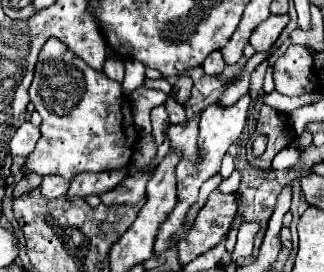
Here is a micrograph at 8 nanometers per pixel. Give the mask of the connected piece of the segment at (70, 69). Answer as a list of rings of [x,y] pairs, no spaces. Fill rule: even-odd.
[[[51,37],[39,53],[29,97],[43,117],[43,135],[27,157],[23,175],[35,171],[39,175],[61,175],[69,181],[81,171],[101,173],[121,169],[131,161],[137,127],[131,105],[121,93],[121,85],[89,67],[57,37]]]

